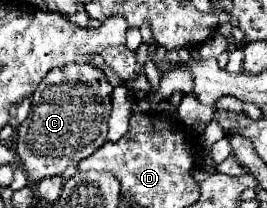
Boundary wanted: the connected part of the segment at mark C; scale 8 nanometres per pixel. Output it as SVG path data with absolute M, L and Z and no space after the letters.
M67 65L47 73L31 97L27 119L17 127L17 157L29 181L63 175L67 167L75 167L107 141L111 91L105 73L93 65Z

